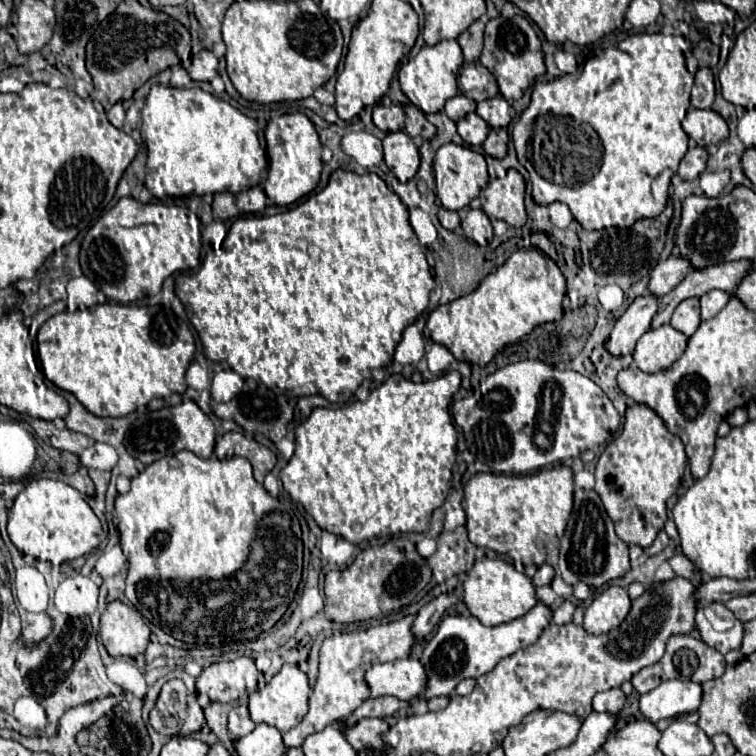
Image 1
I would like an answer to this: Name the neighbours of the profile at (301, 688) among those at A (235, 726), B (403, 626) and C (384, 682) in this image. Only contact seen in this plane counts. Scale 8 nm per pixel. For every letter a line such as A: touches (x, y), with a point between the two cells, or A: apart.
A: touches (250, 718)
B: touches (303, 717)
C: apart

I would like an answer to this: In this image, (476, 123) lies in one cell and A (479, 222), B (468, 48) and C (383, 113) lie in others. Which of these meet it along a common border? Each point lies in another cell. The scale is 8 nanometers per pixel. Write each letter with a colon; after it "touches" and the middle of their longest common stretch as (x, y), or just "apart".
A: apart
B: apart
C: apart

